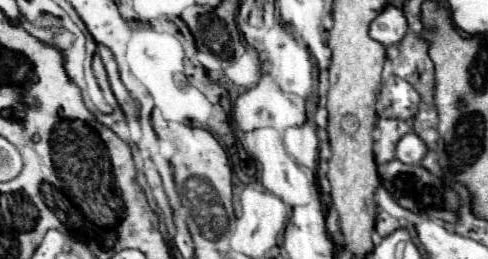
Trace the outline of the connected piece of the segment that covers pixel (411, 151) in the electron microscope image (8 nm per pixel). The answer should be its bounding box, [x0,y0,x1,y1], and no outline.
[397,132,427,164]

